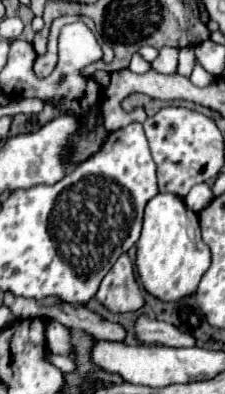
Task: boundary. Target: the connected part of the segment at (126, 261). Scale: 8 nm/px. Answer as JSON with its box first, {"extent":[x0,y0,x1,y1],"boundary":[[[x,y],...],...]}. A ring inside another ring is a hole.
{"extent":[95,254,143,312],"boundary":[[[121,254],[113,268],[107,272],[95,298],[111,312],[133,312],[143,306],[143,296],[135,280],[133,262],[127,254]]]}

